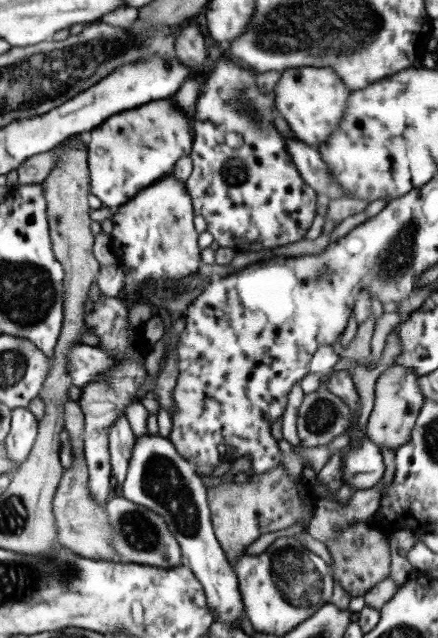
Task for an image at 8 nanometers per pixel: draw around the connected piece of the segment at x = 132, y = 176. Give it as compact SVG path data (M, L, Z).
M169 97L117 112L85 137L88 193L97 197L103 207L113 209L168 174L179 157L190 153L192 145L189 118Z

